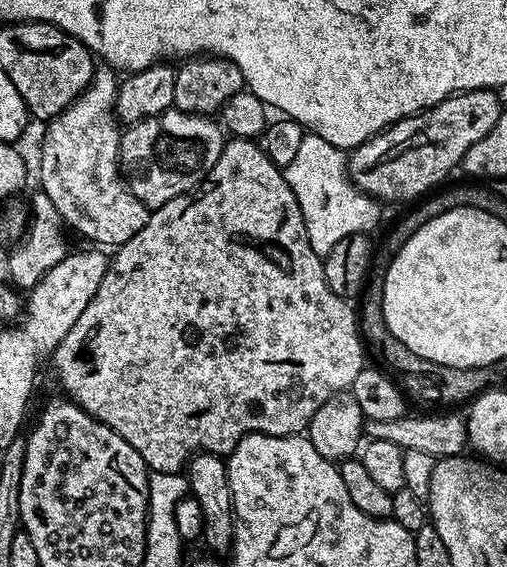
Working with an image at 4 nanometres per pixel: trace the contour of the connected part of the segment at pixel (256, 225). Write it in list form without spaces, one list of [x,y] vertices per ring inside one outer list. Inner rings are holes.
[[[232,137],[225,140],[222,155],[218,155],[218,163],[214,163],[214,167],[208,173],[207,177],[200,182],[199,186],[190,193],[183,193],[174,199],[170,199],[170,203],[155,206],[148,214],[148,222],[146,227],[142,227],[142,231],[138,231],[138,235],[134,235],[134,239],[130,239],[124,245],[119,246],[115,250],[114,256],[111,258],[108,274],[102,279],[102,283],[98,287],[98,291],[94,295],[94,299],[90,299],[90,303],[86,303],[86,311],[82,311],[82,315],[78,315],[78,323],[74,323],[74,327],[70,327],[70,335],[66,335],[66,339],[62,339],[62,343],[58,343],[58,347],[51,354],[50,362],[56,368],[56,377],[60,380],[60,385],[65,389],[67,400],[73,401],[74,404],[80,405],[91,417],[97,417],[106,427],[110,427],[118,435],[122,435],[122,439],[126,439],[126,443],[130,443],[130,447],[134,447],[134,451],[138,451],[138,455],[142,455],[145,465],[153,473],[178,473],[187,466],[188,462],[198,453],[218,453],[227,455],[232,449],[246,436],[251,433],[265,433],[266,435],[274,435],[275,437],[291,437],[300,435],[309,428],[311,420],[314,419],[315,412],[327,400],[330,400],[337,393],[343,393],[351,390],[354,379],[358,379],[358,371],[362,371],[366,367],[366,346],[360,335],[360,327],[358,324],[358,313],[355,308],[352,309],[347,300],[339,297],[327,286],[326,275],[324,274],[324,263],[321,254],[314,251],[314,247],[310,247],[310,239],[306,235],[306,223],[302,215],[302,207],[298,207],[298,199],[294,195],[294,191],[284,178],[282,169],[273,163],[268,157],[265,150],[257,144],[255,140],[247,137]],[[228,273],[228,285],[224,281],[220,281],[215,285],[212,281],[196,281],[199,277],[224,277]]]

